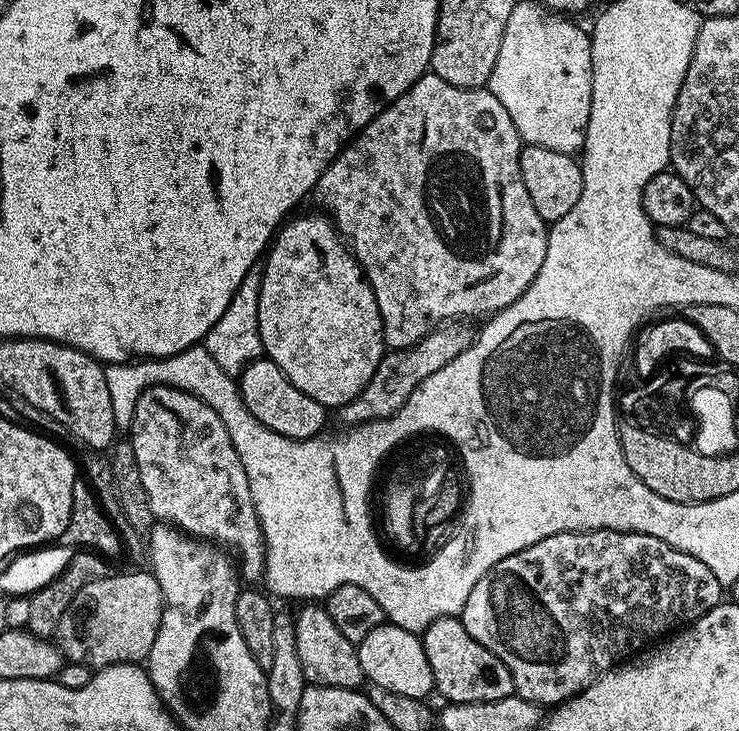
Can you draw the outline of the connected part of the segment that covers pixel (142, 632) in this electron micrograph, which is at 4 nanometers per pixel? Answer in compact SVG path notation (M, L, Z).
M148 570L124 572L121 576L89 578L74 594L66 614L58 618L54 644L65 661L99 670L111 664L140 664L147 661L150 646L158 638L164 599L155 576Z

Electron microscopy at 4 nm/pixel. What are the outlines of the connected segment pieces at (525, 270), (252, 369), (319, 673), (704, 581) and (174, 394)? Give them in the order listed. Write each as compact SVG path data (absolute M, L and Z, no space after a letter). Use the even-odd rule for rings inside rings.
M429 70L422 78L418 78L418 82L414 82L414 86L410 86L410 90L406 90L406 94L383 108L361 132L357 132L318 178L314 197L325 208L323 211L330 217L337 233L346 241L374 290L374 298L384 323L384 343L389 349L412 348L427 332L445 322L468 318L464 316L476 316L479 312L499 312L514 303L528 289L530 282L534 282L538 270L542 270L549 225L540 217L538 210L534 210L534 202L530 202L530 194L526 191L526 182L522 182L521 147L520 135L514 122L510 122L510 114L506 114L506 106L502 106L502 102L498 102L492 92L484 88L450 86L450 82L438 78Z
M261 358L253 364L247 364L238 377L238 383L244 405L250 410L250 414L254 414L254 418L258 418L258 422L262 422L262 426L291 440L310 440L325 431L324 405L314 402L310 394L302 394L302 390L294 386L294 382L284 377L282 370L273 360Z
M308 602L299 613L295 613L296 637L298 638L298 658L302 661L304 678L308 684L321 684L335 688L359 689L366 677L362 670L362 662L356 653L357 645L342 635L342 630L330 622L327 607L316 602Z
M594 530L593 532L563 532L554 534L550 538L542 538L542 542L534 542L534 546L526 546L526 550L518 550L518 554L510 554L502 558L490 569L483 578L476 583L474 590L470 590L470 598L466 598L466 606L458 619L466 626L466 634L474 638L490 654L494 654L510 670L516 687L515 695L537 706L555 706L571 696L578 695L586 686L607 672L609 668L629 659L633 654L639 653L645 646L667 637L673 630L679 630L706 614L715 604L721 603L722 585L718 578L706 566L706 562L698 562L690 554L662 542L658 538L650 538L646 534L637 532L615 532L614 530Z
M157 384L155 388L147 388L138 398L138 402L134 406L134 418L132 419L130 435L132 435L130 443L134 450L134 458L138 462L138 472L141 475L142 486L146 486L146 498L149 499L149 508L155 519L173 525L189 536L209 542L219 542L229 549L236 548L237 553L235 552L235 555L238 560L238 555L240 555L241 561L239 560L238 568L243 579L245 576L248 582L256 582L252 580L259 581L264 574L264 535L260 529L260 519L254 510L254 498L250 498L250 482L246 482L246 470L242 470L238 450L234 450L234 446L230 442L230 434L226 434L226 426L222 422L222 418L218 418L218 414L214 414L214 410L210 406L206 406L206 402L202 402L196 396L191 396L189 392L184 392L180 388L167 388L165 384Z

